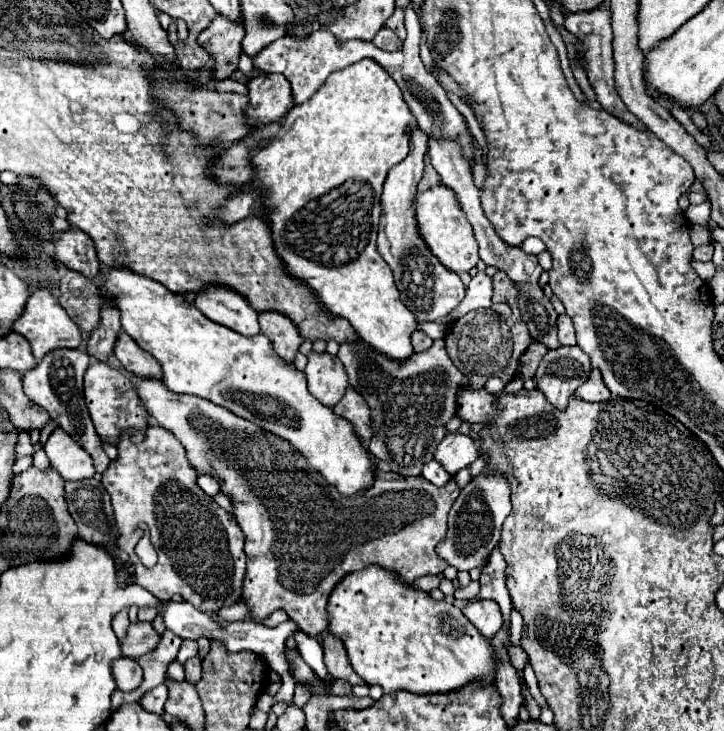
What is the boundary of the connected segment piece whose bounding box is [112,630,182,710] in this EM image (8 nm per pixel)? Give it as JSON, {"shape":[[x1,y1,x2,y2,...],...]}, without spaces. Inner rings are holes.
{"shape":[[166,630,162,634,162,640,160,640,158,648,154,652,148,652,146,656,138,658,142,668,148,670,146,676,144,676,144,682,136,690,132,690,132,692,122,692,122,694,114,692,114,696,112,696,112,710,116,710,122,704,134,702,134,700,138,702,150,688,156,688,158,684,162,684,166,680,166,668,176,658,176,654,180,650,180,644,182,644,182,638]]}

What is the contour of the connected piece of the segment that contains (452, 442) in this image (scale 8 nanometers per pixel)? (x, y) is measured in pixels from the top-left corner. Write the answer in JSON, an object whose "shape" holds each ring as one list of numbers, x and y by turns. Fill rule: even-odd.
{"shape":[[448,432,438,444,434,458,446,468,446,472,454,476,460,468,472,464,478,458,478,448,470,436,460,432]]}

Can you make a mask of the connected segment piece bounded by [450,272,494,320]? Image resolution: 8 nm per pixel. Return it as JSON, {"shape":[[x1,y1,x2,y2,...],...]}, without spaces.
{"shape":[[478,272,468,288,466,288,466,296,464,300,450,312,450,318,462,318,464,314,468,314,470,310,478,310,478,308,494,308,492,304,492,278,486,272]]}

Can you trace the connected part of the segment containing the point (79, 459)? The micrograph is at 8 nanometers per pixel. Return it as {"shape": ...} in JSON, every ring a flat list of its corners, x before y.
{"shape":[[56,428,50,434,46,454,52,468,56,468,64,480,84,480,94,476,90,454,68,432,62,432,62,428]]}

